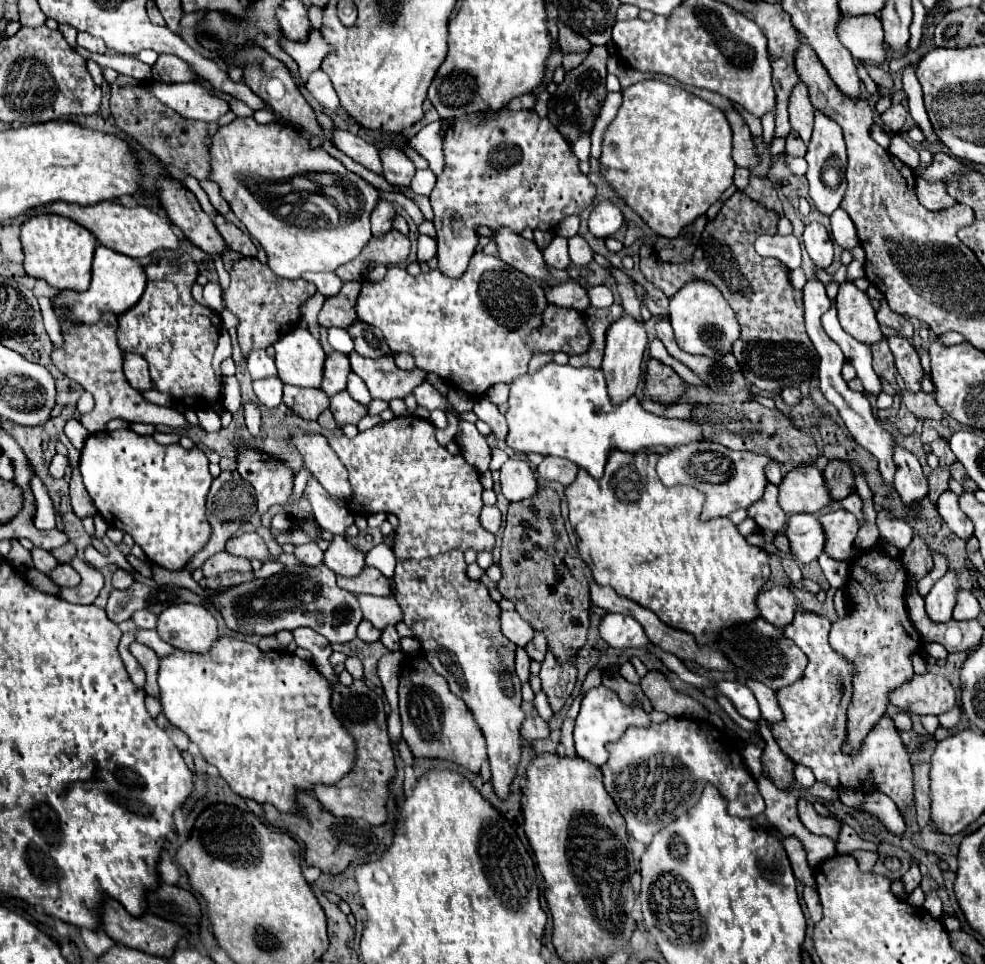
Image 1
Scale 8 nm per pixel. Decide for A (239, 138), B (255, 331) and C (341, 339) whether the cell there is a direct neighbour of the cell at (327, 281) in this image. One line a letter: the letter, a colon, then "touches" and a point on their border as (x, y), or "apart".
A: touches (316, 271)
B: touches (310, 282)
C: apart

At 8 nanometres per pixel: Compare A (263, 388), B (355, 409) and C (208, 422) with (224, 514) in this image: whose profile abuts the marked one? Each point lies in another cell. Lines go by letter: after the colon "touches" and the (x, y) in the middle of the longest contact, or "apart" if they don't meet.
A: apart
B: apart
C: apart

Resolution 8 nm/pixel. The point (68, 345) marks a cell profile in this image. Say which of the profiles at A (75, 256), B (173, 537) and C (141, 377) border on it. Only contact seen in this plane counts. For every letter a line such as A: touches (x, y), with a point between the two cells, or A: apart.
A: apart
B: touches (98, 431)
C: touches (126, 377)

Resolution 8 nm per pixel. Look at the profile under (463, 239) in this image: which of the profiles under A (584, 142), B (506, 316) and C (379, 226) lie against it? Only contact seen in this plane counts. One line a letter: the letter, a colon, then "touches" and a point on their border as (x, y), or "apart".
A: touches (574, 153)
B: touches (464, 271)
C: apart

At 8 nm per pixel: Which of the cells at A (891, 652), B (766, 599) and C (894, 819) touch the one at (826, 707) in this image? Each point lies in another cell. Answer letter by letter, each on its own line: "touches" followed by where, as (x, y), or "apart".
A: touches (850, 699)
B: touches (792, 619)
C: touches (889, 797)

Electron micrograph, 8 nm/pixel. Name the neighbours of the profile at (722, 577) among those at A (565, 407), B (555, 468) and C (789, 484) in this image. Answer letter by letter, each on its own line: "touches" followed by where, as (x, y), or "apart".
A: touches (592, 476)
B: touches (574, 479)
C: apart

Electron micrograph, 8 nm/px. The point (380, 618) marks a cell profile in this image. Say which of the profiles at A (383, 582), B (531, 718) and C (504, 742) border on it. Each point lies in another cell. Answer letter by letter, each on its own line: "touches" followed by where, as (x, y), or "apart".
A: touches (375, 595)
B: apart
C: touches (399, 605)

